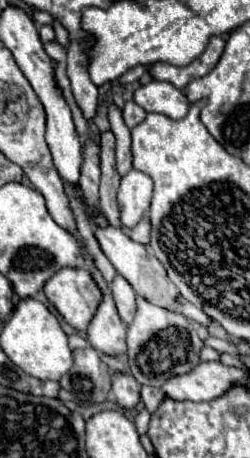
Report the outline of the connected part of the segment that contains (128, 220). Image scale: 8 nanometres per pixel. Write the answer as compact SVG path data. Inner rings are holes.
M130 169L118 189L118 205L120 205L120 219L126 229L136 227L136 223L148 213L152 199L152 179L142 171Z

